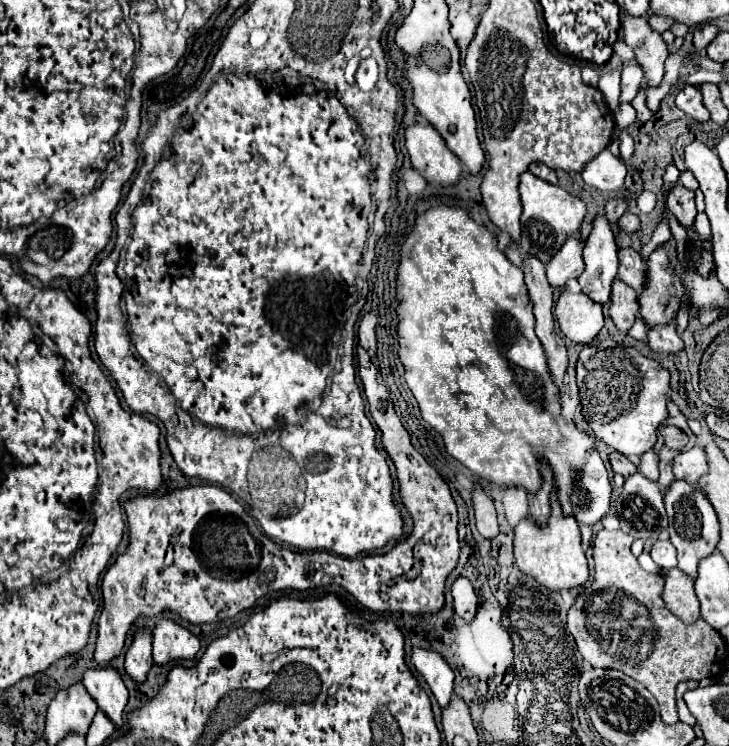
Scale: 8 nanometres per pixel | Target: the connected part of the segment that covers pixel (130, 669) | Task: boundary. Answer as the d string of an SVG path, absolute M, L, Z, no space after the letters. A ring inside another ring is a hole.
M140 627L134 633L134 641L130 649L126 651L126 673L142 683L146 679L146 673L152 667L152 631L148 627Z

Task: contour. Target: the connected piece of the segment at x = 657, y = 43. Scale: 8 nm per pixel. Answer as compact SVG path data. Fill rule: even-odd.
M624 17L622 33L628 47L632 47L636 61L644 69L646 83L660 87L664 77L664 61L668 57L668 45L660 33L650 29L644 17Z

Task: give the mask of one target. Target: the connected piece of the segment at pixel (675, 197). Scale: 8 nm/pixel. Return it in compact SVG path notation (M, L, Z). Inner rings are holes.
M674 185L666 195L666 207L668 211L680 221L682 227L692 227L696 217L696 205L694 205L694 191L686 189L684 185Z

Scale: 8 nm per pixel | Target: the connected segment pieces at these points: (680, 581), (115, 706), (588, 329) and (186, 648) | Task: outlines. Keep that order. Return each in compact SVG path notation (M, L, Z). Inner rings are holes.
M670 569L670 571L660 571L664 575L664 605L686 625L692 625L696 619L700 619L700 605L694 595L694 581L688 579L686 575L680 573L680 569Z
M92 667L84 671L82 679L88 693L96 699L98 707L110 717L110 721L120 727L124 717L124 707L128 703L128 689L118 673L112 667Z
M568 289L562 291L554 317L564 337L580 345L590 345L604 325L602 305L596 305L586 293L570 293Z
M164 617L154 627L154 661L168 663L178 659L192 659L200 649L200 639L178 625L176 621Z

